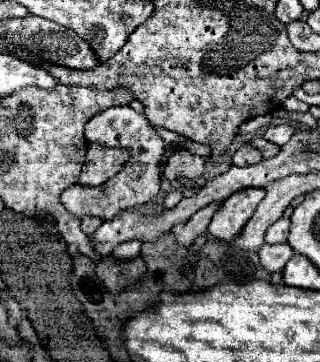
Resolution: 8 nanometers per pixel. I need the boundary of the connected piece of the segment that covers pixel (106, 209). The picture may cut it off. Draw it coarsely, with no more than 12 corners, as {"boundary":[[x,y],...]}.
{"boundary":[[128,105],[96,113],[86,141],[130,163],[102,187],[74,185],[62,205],[104,221],[160,191],[166,143]]}

